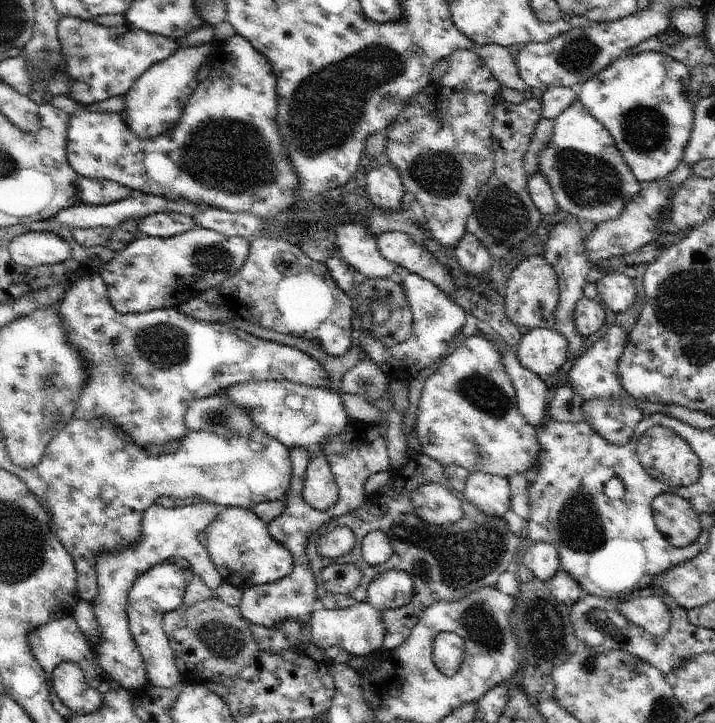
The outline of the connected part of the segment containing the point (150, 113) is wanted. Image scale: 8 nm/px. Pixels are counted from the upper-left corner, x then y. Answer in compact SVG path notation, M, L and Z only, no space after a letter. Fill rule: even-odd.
M208 42L202 46L180 46L172 56L162 60L162 62L152 64L136 80L126 93L126 104L124 104L122 118L140 140L158 138L158 136L166 134L168 130L172 130L180 122L184 108L199 84L196 80L196 74L198 74L200 66L209 62L217 51L218 45L217 42Z

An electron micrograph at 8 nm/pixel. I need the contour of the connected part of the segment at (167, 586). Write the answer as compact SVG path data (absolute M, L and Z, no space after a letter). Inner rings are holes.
M165 562L146 572L138 578L138 582L132 587L128 600L128 624L132 638L138 645L146 664L146 678L152 684L160 688L176 686L182 677L177 667L177 660L174 658L172 647L163 629L164 615L178 610L184 600L186 582L184 572L173 563Z

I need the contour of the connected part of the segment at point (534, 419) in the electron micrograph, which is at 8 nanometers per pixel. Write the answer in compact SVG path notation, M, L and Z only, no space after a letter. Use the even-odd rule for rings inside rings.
M516 347L508 348L503 354L504 368L512 380L517 398L518 410L534 427L542 426L549 401L547 384L541 376L534 374L518 362Z

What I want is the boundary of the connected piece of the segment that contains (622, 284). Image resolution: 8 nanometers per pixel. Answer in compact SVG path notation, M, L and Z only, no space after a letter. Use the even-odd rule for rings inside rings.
M608 273L597 283L599 295L596 300L602 300L615 313L623 313L636 302L636 287L632 278L623 273Z

